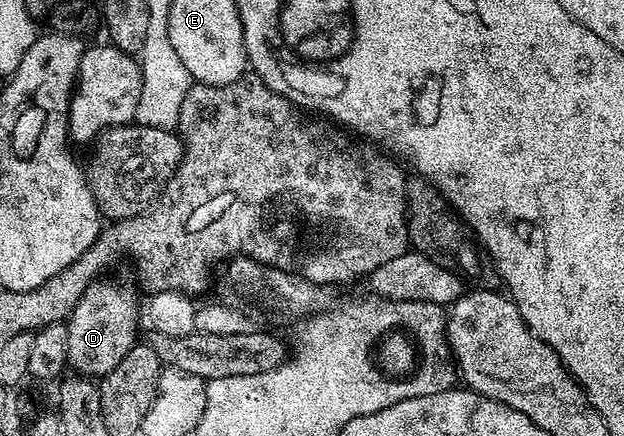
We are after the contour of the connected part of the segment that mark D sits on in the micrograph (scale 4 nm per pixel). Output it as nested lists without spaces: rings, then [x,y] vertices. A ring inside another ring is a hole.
[[[98,278],[79,298],[68,318],[67,354],[68,363],[77,367],[78,373],[89,378],[100,378],[107,375],[129,351],[139,343],[137,336],[137,319],[142,319],[143,308],[137,305],[137,292],[121,280]]]

